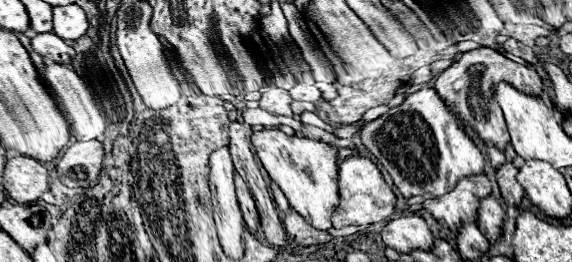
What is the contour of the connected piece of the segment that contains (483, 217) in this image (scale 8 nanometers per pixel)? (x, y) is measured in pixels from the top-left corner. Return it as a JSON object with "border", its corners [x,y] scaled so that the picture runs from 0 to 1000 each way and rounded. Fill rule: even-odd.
{"border":[[[850,748],[839,771],[839,802],[836,802],[836,870],[846,885],[846,901],[864,931],[871,924],[874,893],[878,893],[878,855],[881,855],[885,809],[881,794],[871,779],[871,763],[864,748]]]}

